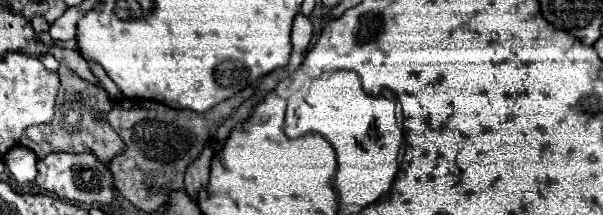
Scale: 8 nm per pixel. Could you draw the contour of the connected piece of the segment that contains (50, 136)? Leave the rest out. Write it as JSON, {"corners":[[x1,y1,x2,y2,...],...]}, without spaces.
{"corners":[[60,63,58,75,60,75,62,85,60,85,60,93,56,97,56,115,54,115,52,123,28,127,20,139,20,145,34,151,38,159,44,159,44,155,50,155,56,151,64,151,64,153,90,151,102,163,108,165,116,155,120,155,124,151,124,141,118,137,118,133,108,123,98,121,94,115,94,111,106,113,112,109,112,101,110,101,108,93,100,85,88,83,88,81,80,79,78,75,74,75,64,63]]}

